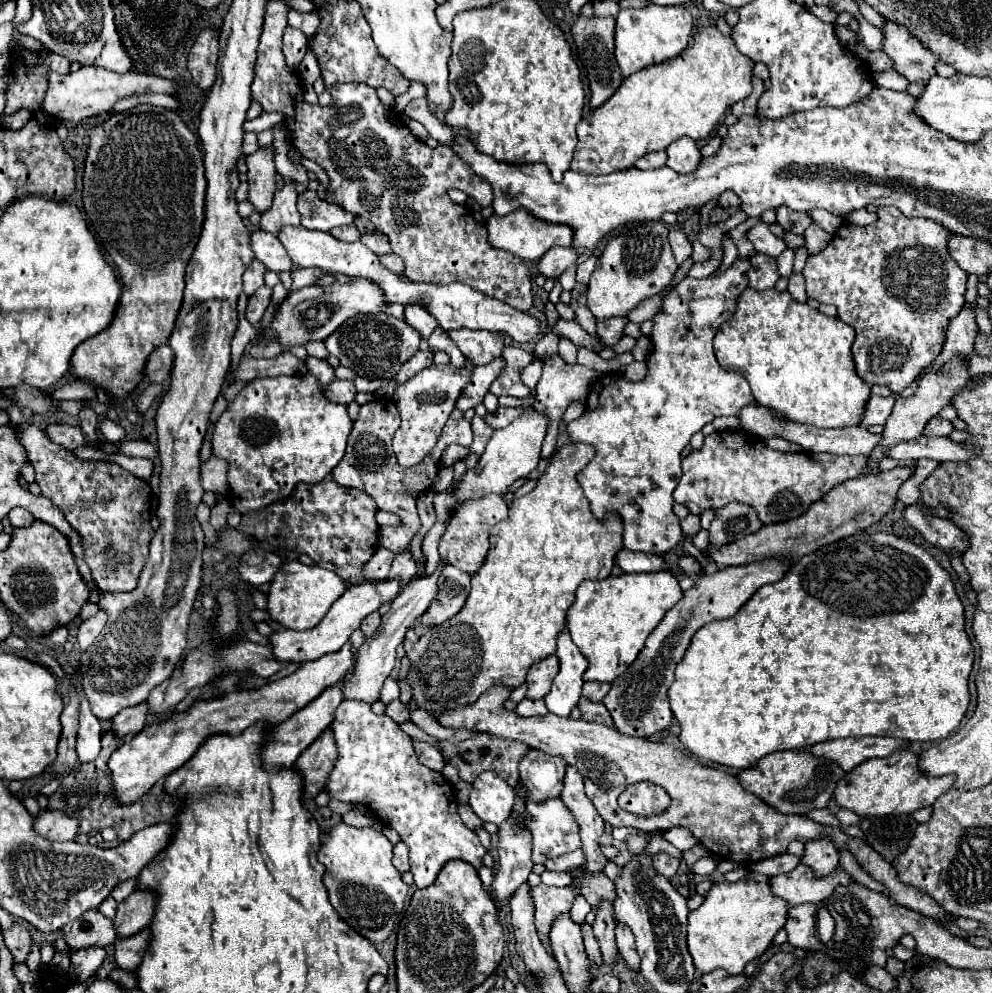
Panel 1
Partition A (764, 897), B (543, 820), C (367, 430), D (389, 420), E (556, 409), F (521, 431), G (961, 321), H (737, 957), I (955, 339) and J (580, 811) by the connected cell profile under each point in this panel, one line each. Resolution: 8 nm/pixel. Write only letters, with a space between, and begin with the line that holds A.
A H
B
C D
E
F
G I
J

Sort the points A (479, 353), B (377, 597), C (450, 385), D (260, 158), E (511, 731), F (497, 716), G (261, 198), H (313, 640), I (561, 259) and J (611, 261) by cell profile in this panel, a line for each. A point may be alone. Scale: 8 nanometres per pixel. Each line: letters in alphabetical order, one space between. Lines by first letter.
A
B H
C
D G
E F
I
J

